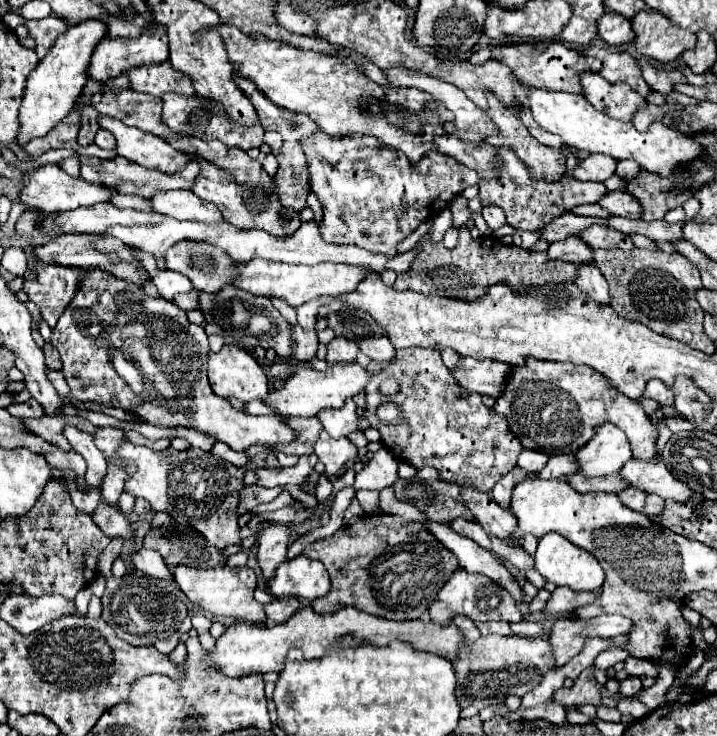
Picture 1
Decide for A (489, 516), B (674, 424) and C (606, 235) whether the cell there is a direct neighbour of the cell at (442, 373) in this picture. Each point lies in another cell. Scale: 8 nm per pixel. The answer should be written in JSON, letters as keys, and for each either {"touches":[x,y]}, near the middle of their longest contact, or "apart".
{"A":{"touches":[476,489]},"B":"apart","C":"apart"}

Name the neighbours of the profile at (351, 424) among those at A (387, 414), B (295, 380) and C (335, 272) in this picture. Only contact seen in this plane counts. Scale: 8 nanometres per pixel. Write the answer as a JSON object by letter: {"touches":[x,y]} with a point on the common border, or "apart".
{"A":"apart","B":{"touches":[335,408]},"C":"apart"}

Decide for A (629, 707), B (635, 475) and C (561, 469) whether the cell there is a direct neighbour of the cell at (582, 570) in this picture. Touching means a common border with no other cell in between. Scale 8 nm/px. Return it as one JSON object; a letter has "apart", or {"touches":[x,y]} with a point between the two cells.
{"A":"apart","B":"apart","C":"apart"}

